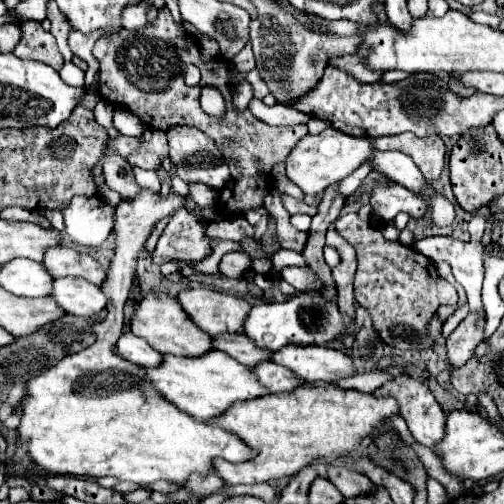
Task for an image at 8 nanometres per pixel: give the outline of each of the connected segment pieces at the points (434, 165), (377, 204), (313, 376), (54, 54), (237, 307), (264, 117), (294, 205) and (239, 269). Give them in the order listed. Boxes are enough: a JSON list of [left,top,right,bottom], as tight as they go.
[[370,132,446,180],[370,184,430,222],[272,346,356,382],[14,22,64,70],[178,288,250,336],[250,100,310,126],[282,194,318,216],[219,252,251,278]]

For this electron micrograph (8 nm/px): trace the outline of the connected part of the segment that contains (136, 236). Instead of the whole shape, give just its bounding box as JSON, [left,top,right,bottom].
[18,190,258,486]

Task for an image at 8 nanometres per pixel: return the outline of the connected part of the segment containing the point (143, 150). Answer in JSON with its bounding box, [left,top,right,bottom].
[126,128,168,171]

